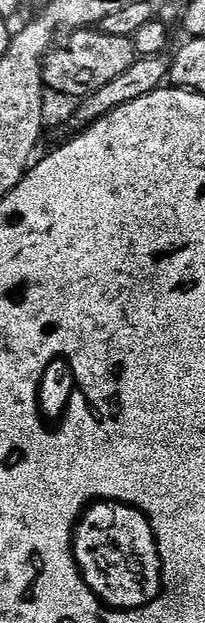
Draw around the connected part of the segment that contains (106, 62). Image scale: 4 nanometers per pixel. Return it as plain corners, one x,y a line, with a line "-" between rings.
96,27
75,30
69,37
72,38
68,41
68,49
53,48
43,60
45,86
64,97
89,97
94,91
106,87
106,83
118,79
118,75
128,70
138,56
131,37
106,35

